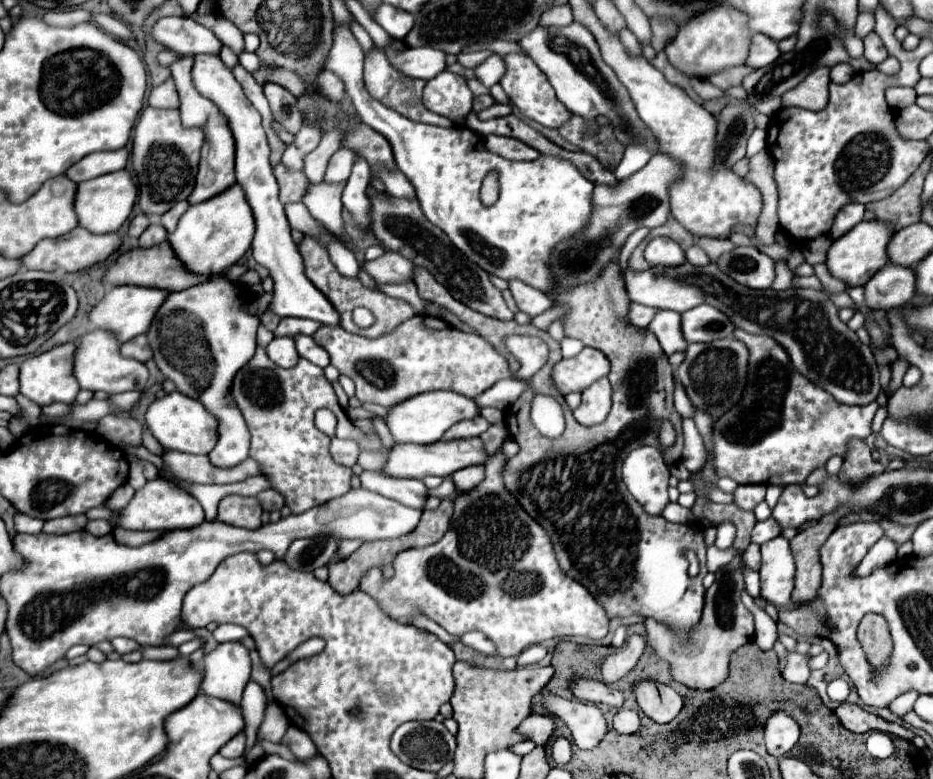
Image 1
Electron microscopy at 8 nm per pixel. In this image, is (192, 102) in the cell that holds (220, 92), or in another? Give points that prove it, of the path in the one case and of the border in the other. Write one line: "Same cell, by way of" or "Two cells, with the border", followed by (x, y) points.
Two cells, with the border (192, 73), (194, 86), (197, 87), (202, 96), (213, 100), (213, 103), (222, 111), (222, 114), (225, 114), (226, 120)

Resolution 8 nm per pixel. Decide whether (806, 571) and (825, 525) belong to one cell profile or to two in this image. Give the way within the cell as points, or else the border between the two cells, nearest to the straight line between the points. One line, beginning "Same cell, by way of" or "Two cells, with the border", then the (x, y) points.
Same cell, by way of (811, 536)

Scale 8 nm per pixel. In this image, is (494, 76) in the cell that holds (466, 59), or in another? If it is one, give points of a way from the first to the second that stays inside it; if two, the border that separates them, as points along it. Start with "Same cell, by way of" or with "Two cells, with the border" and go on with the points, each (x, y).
Two cells, with the border (472, 72), (479, 65), (481, 65), (483, 61), (486, 61), (491, 55), (494, 54)

